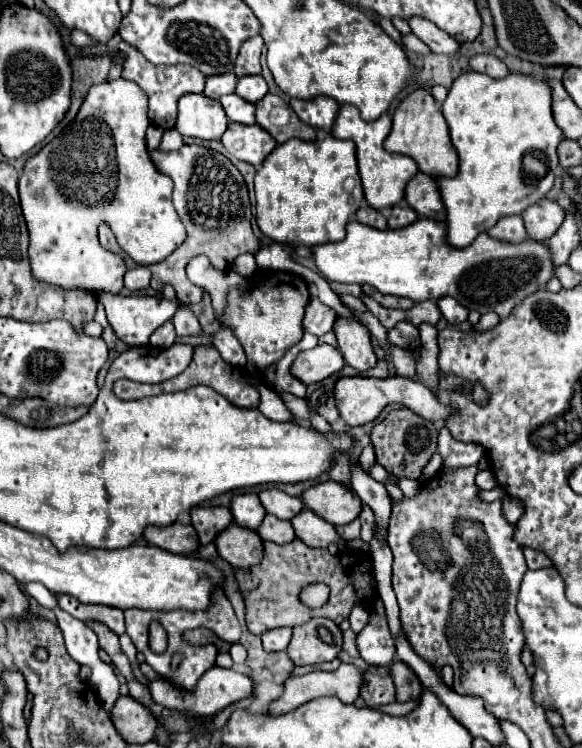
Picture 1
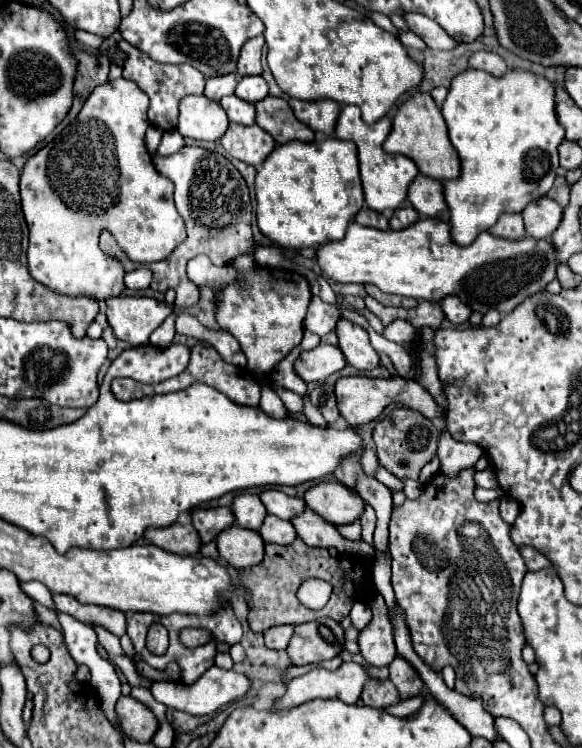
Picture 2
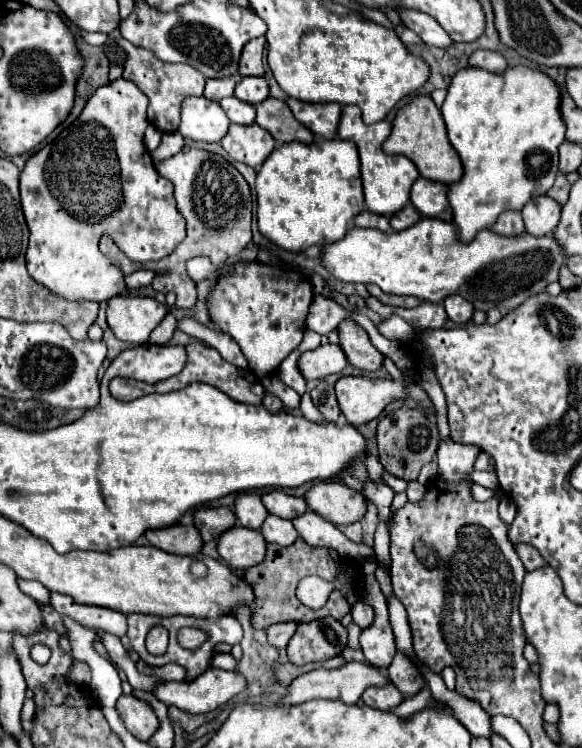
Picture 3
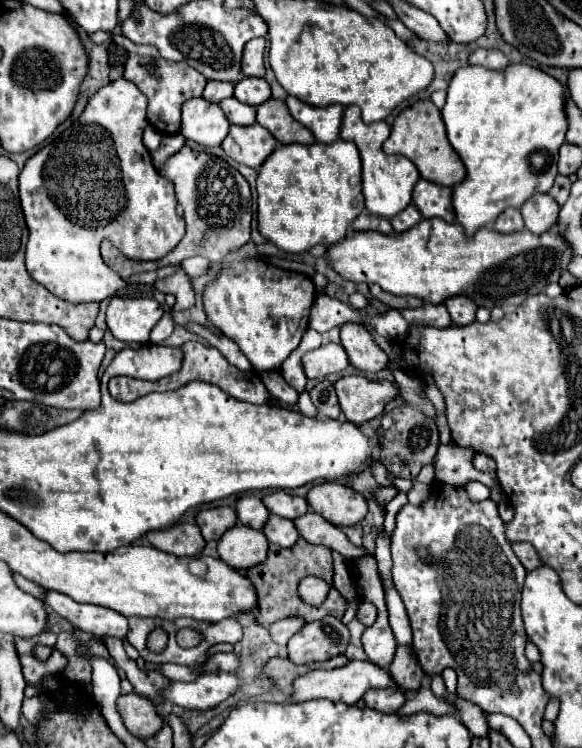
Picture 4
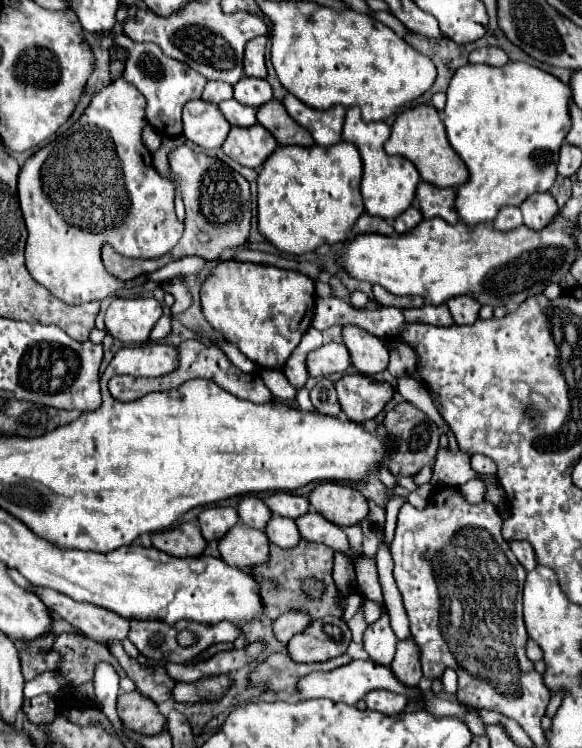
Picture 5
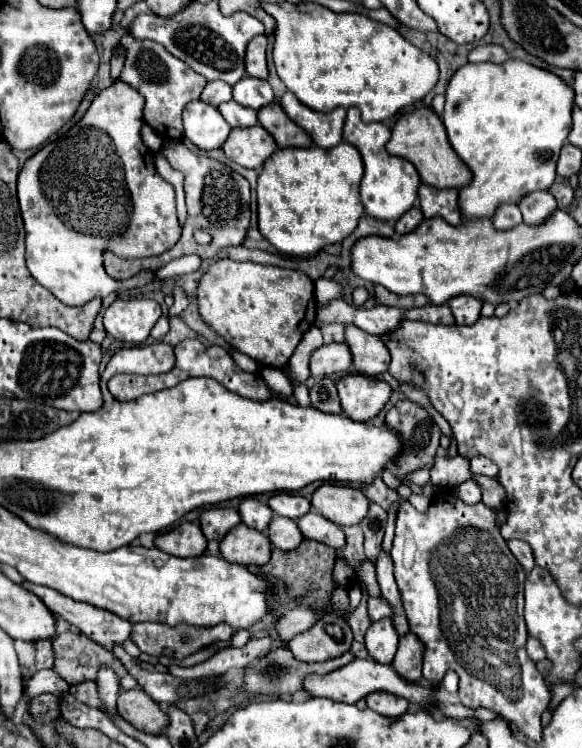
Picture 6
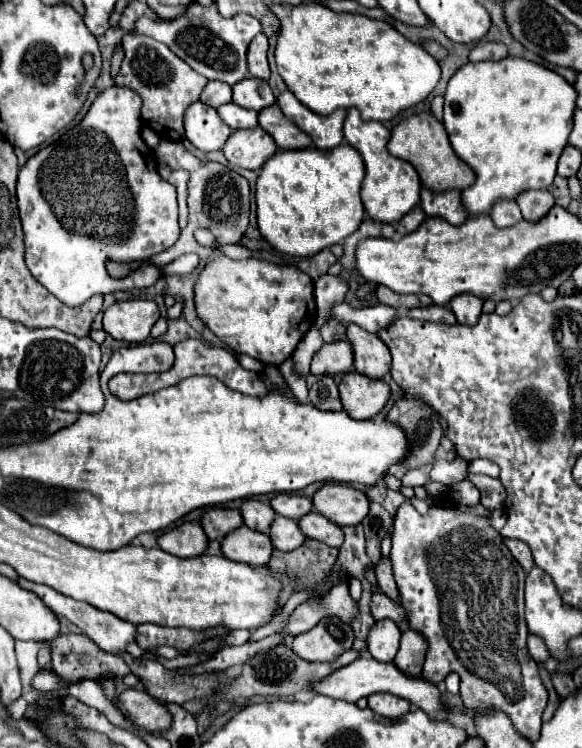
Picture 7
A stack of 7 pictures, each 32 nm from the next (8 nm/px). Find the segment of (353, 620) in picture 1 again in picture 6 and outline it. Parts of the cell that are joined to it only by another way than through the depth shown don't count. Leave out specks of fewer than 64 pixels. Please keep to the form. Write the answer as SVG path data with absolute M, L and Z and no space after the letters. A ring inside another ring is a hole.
M382 596L368 600L368 614L370 614L370 620L374 620L374 622L380 618L392 618L390 604Z

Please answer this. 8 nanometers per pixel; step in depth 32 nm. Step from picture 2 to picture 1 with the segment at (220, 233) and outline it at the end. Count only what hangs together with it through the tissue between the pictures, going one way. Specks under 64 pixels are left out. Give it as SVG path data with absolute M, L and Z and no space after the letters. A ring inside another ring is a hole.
M184 144L176 152L162 154L160 150L150 152L154 166L172 178L174 182L174 208L186 226L186 240L162 262L150 264L152 270L152 290L162 292L164 286L174 286L176 298L180 306L192 306L202 300L204 288L192 284L186 278L186 264L190 258L198 254L206 254L214 268L228 268L236 256L240 254L254 254L260 248L260 242L252 234L252 206L248 198L248 188L242 178L242 174L236 170L236 166L222 156L220 152L208 150L204 146L188 146Z

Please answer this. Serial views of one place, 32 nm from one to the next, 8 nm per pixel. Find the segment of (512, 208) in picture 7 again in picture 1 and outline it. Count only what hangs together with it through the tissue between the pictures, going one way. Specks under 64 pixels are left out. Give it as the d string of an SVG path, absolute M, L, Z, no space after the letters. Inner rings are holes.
M502 216L496 226L488 230L492 238L504 240L504 242L522 242L526 240L526 228L522 222L522 216Z

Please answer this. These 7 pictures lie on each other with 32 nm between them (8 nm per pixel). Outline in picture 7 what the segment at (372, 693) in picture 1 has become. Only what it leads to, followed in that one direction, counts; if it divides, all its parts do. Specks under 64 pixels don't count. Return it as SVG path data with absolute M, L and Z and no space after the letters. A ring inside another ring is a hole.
M372 694L368 696L368 708L384 718L400 718L410 712L410 702L394 694Z

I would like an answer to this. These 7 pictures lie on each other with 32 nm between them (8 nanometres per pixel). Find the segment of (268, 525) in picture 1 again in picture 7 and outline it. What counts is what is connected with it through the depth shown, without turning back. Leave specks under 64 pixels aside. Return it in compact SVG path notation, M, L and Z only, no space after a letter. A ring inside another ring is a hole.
M276 516L272 528L270 528L270 538L274 548L282 550L282 552L290 552L300 548L300 544L304 544L306 536L300 532L298 522L284 518L284 516Z

